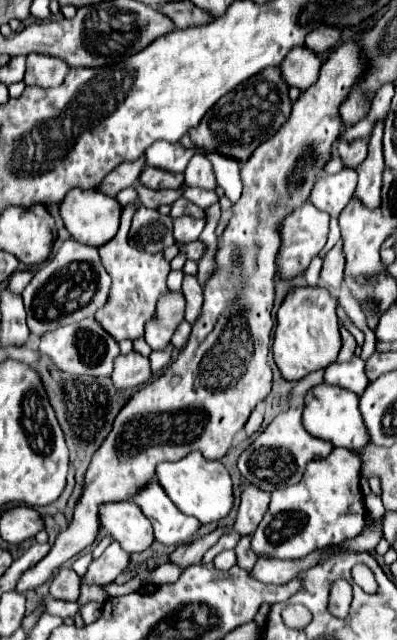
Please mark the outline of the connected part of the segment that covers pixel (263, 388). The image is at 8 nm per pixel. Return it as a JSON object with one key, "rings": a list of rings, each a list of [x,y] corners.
{"rings":[[[346,42],[338,46],[328,60],[320,68],[318,80],[306,88],[300,98],[294,102],[292,114],[286,120],[286,124],[264,144],[260,144],[258,150],[250,156],[246,164],[242,164],[242,196],[232,206],[232,218],[228,228],[224,230],[222,238],[218,240],[218,254],[216,264],[218,270],[204,286],[204,306],[202,316],[192,326],[192,334],[186,342],[186,346],[178,352],[178,356],[164,368],[162,374],[154,376],[148,384],[144,384],[118,412],[110,434],[94,452],[90,466],[84,476],[82,496],[76,502],[74,520],[66,530],[62,530],[56,538],[56,544],[48,552],[46,558],[42,558],[36,566],[32,566],[28,572],[22,574],[18,580],[16,590],[26,592],[32,588],[38,588],[44,584],[52,572],[56,572],[66,560],[82,552],[84,548],[92,546],[100,524],[98,524],[98,508],[108,502],[118,500],[130,500],[138,494],[140,488],[146,486],[146,482],[156,478],[156,466],[160,462],[176,462],[184,458],[186,454],[200,450],[208,460],[220,460],[232,446],[232,440],[236,432],[246,424],[250,412],[254,406],[264,400],[270,394],[272,388],[272,370],[268,366],[268,348],[270,348],[270,332],[272,332],[272,302],[274,302],[274,258],[280,248],[280,236],[278,226],[280,220],[294,208],[306,202],[310,196],[310,190],[316,182],[318,172],[324,168],[324,164],[330,160],[332,144],[340,136],[340,116],[338,108],[350,94],[350,88],[360,80],[364,74],[364,60],[358,48],[358,42]]]}

